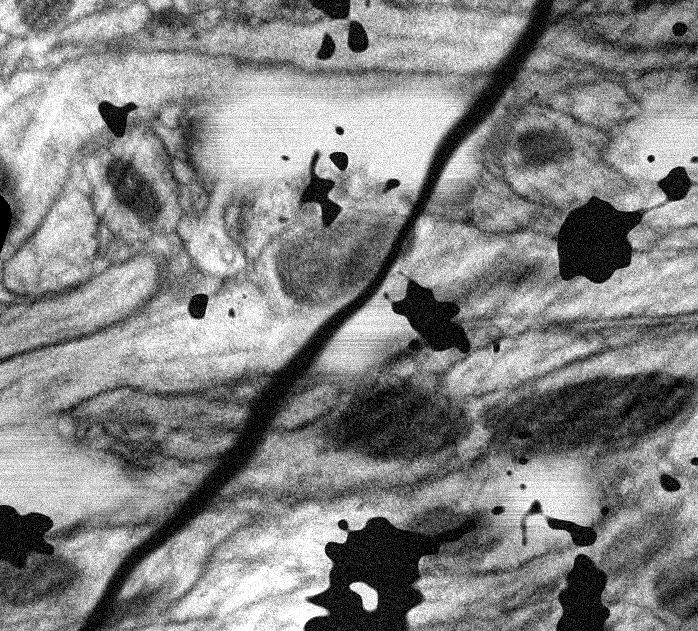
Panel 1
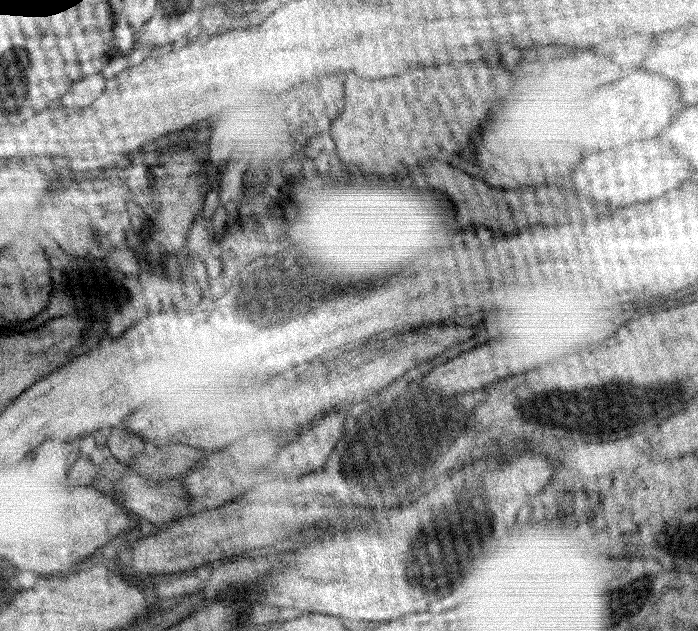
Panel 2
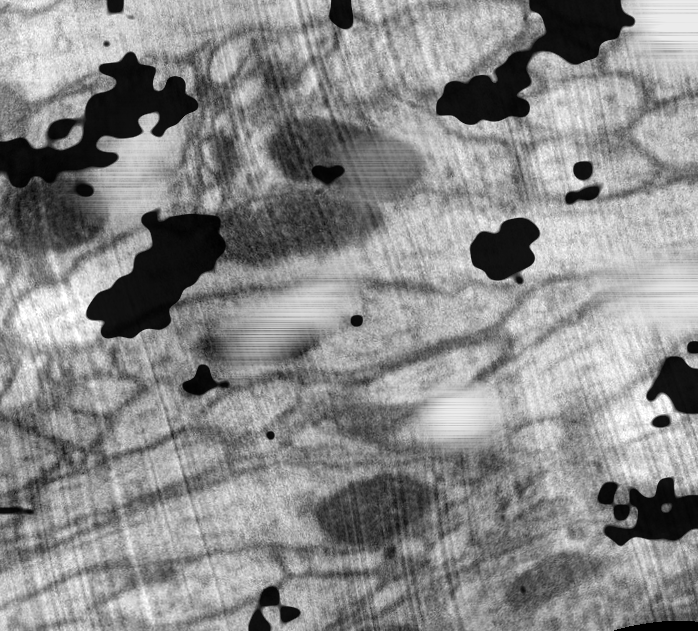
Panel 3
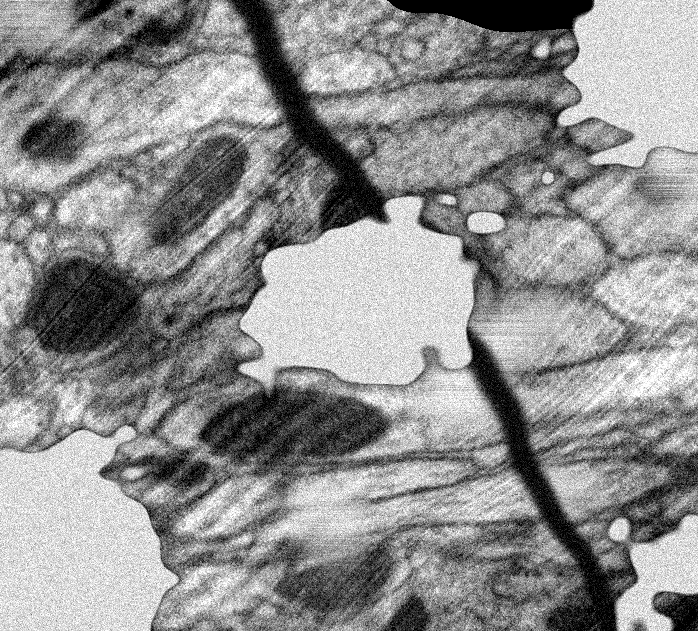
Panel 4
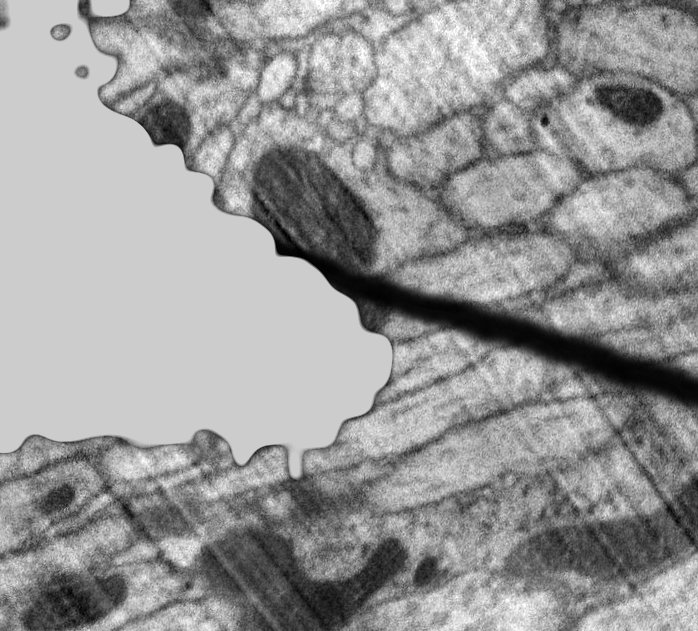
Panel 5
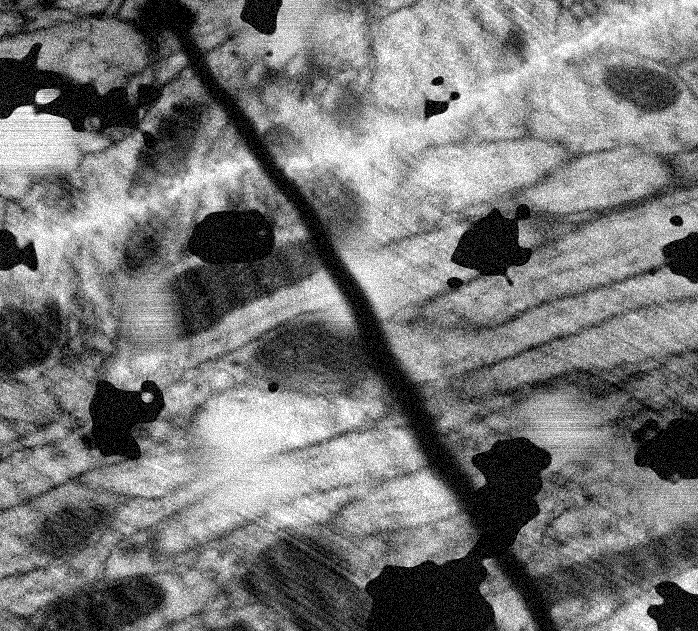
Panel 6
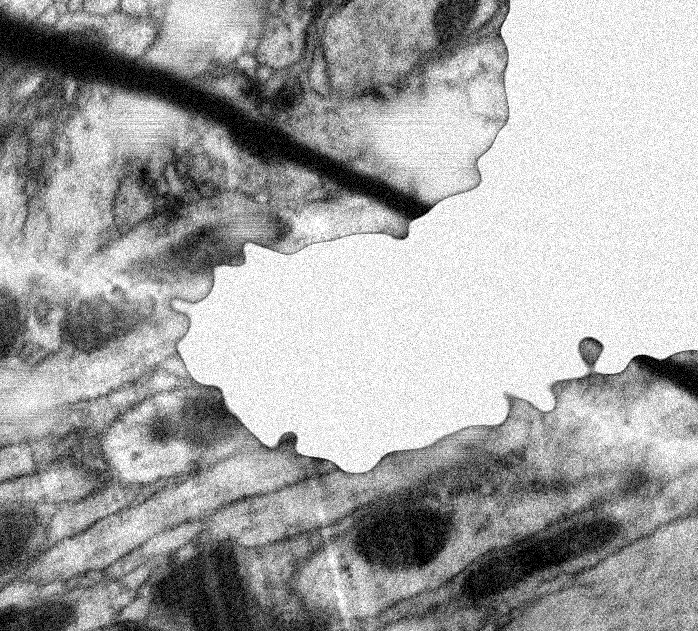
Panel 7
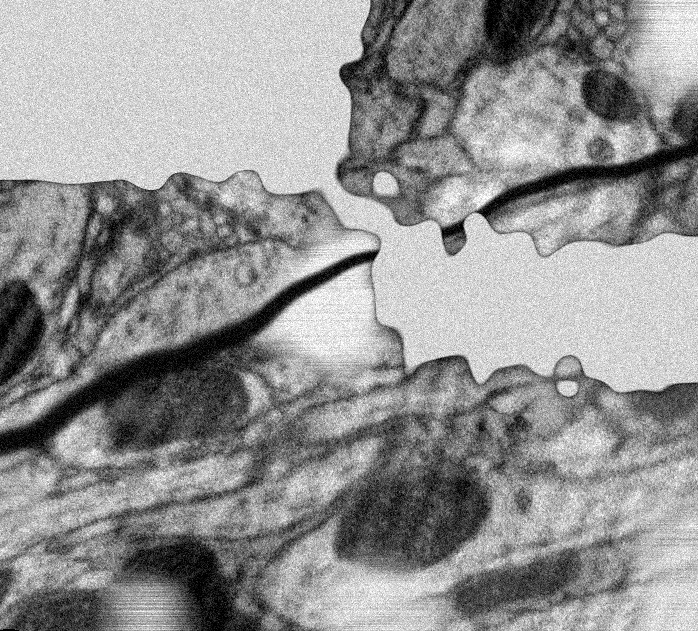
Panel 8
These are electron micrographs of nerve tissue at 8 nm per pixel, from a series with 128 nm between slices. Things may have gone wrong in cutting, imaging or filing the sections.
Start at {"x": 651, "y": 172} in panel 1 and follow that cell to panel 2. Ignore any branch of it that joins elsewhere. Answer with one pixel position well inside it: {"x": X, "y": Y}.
{"x": 640, "y": 106}

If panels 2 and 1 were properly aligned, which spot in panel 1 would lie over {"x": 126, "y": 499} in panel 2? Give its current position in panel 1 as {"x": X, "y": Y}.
{"x": 105, "y": 459}

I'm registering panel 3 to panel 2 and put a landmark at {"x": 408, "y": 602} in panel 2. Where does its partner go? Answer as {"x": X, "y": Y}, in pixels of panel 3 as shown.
{"x": 363, "y": 556}

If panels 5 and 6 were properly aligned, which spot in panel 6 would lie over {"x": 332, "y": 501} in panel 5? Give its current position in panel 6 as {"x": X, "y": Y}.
{"x": 402, "y": 513}

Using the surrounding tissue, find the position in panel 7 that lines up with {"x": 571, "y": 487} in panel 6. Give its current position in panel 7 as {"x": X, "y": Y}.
{"x": 559, "y": 451}

